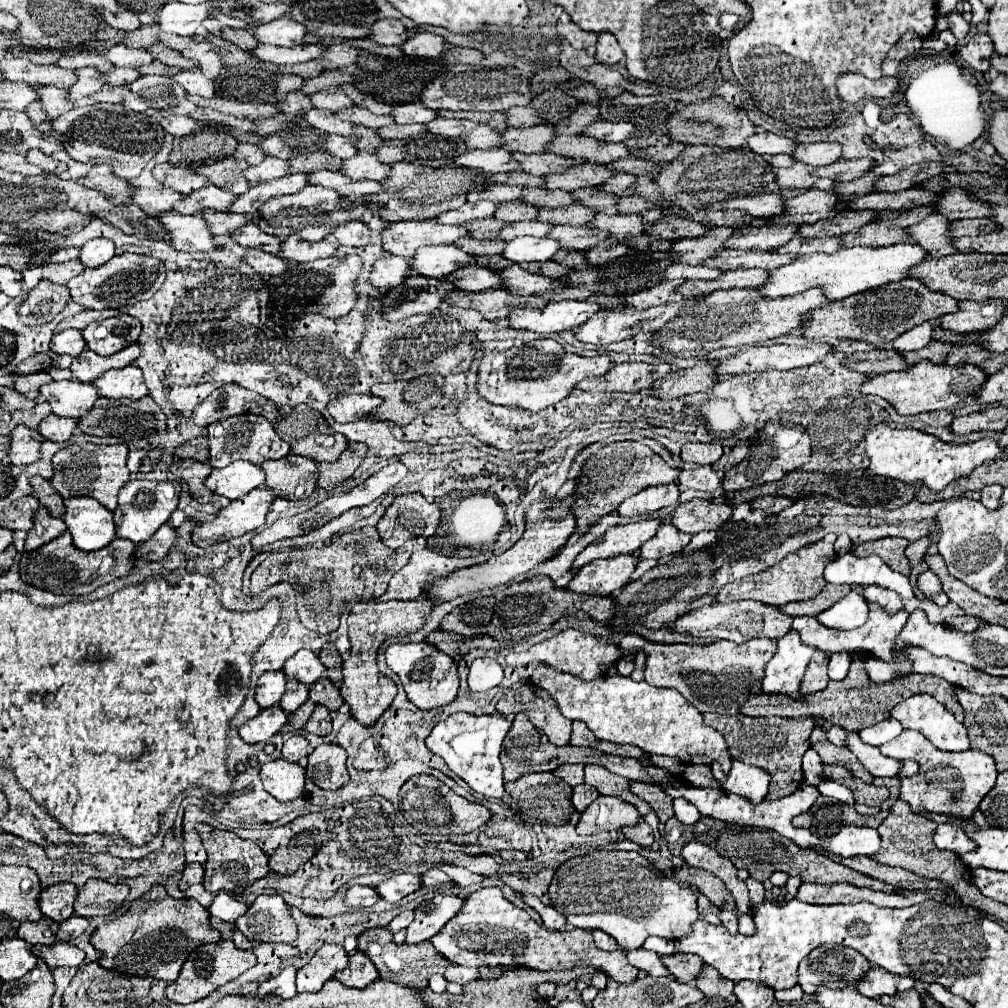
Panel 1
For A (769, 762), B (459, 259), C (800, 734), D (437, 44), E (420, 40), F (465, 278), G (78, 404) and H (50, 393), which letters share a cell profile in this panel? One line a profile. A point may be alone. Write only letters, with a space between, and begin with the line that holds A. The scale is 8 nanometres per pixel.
A C
B
D E
F
G H

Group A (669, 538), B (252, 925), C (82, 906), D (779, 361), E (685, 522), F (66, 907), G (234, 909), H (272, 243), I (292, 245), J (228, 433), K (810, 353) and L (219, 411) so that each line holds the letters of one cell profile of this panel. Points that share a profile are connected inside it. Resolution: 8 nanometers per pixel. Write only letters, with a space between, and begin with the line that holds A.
A
B
C
D K
E
F
G
H
I
J
L

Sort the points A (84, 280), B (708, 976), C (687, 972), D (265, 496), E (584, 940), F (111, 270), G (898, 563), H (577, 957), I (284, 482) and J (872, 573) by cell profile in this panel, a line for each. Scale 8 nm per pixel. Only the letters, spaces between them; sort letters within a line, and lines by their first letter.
A F
B
C
D
E H
G
I
J

